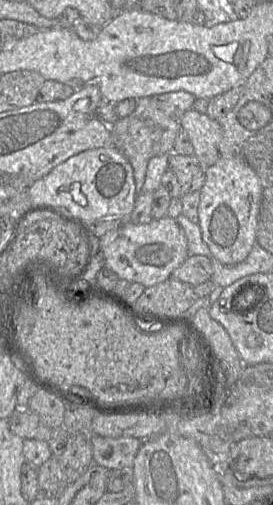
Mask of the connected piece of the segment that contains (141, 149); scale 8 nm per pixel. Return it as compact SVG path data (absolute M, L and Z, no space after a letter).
M151 98L137 99L136 109L128 116L118 119L110 126L112 145L120 151L132 166L137 194L142 190L148 162L151 158L173 152L175 138L179 132L179 121L166 116Z

